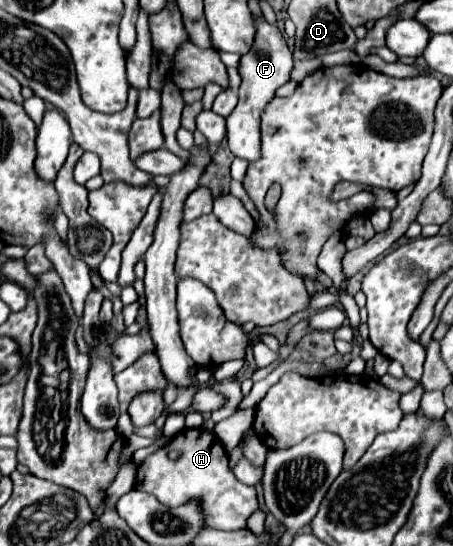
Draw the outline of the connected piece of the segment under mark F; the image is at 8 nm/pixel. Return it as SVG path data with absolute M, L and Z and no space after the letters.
M253 16L253 24L255 24L255 30L257 30L255 40L253 40L253 48L247 54L241 56L239 66L237 66L239 74L243 78L243 82L239 86L239 104L227 118L229 148L235 156L245 158L249 162L255 162L261 156L259 118L261 118L265 106L275 96L275 90L279 86L283 86L285 82L289 82L289 74L291 74L291 68L293 68L291 50L287 48L287 42L285 42L283 34L279 32L279 28L269 24L265 20L265 16Z

